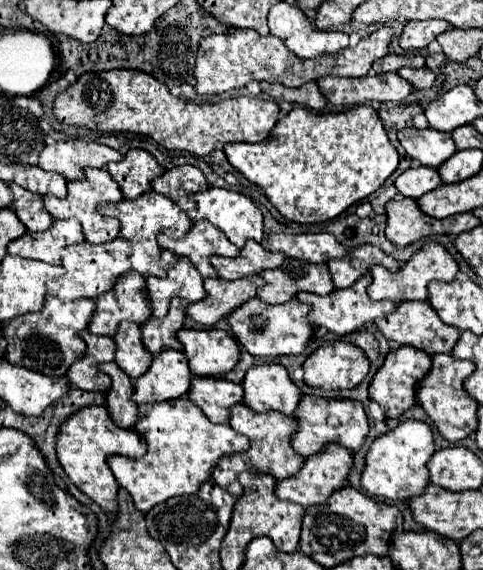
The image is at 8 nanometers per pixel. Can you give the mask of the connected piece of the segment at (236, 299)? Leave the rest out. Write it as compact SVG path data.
M260 275L244 277L240 281L224 281L220 277L204 279L206 297L196 303L186 305L186 315L206 327L214 325L222 317L226 317L232 309L256 297L256 289L264 285Z

